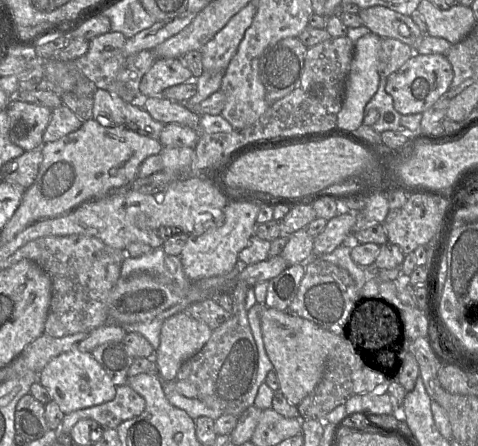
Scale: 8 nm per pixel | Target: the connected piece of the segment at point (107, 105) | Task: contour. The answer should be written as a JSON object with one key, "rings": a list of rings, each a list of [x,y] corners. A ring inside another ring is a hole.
{"rings":[[[98,89],[93,97],[93,119],[105,127],[126,127],[159,140],[164,124],[154,120],[137,102],[126,102],[115,93]]]}

